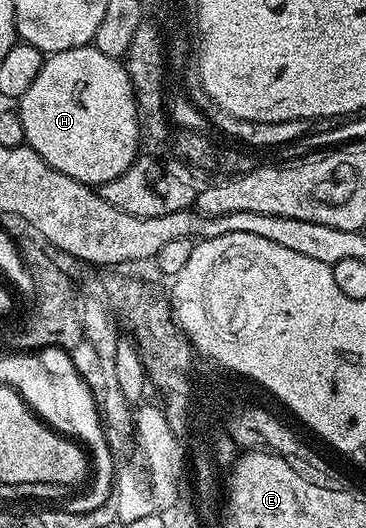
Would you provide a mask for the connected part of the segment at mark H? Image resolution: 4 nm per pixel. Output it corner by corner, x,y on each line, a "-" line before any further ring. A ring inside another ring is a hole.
95,47
72,48
71,50
63,50
62,52
46,55
45,64
39,70
38,76
35,77
35,82
31,82
27,94
23,94
20,98
19,115
23,122
25,144
33,148
35,154
39,154
39,158
43,158
43,162
47,162
47,166
51,166
55,170
67,174
67,178
75,178
84,184
100,186
111,182
111,178
119,178
119,174
123,174
123,170
127,170
127,166
131,166
139,155
139,149
141,148
141,126
140,120
137,117
137,100
133,90
132,79
129,77
126,65
118,57
103,54

